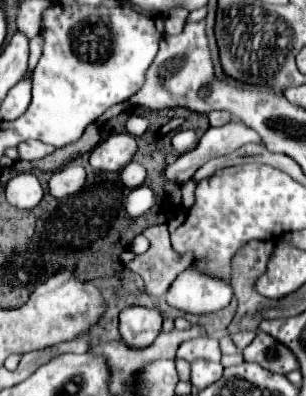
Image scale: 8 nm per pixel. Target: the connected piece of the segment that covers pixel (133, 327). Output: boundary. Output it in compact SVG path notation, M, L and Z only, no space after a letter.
M127 307L121 311L119 333L131 349L149 347L161 333L161 315L147 307Z

